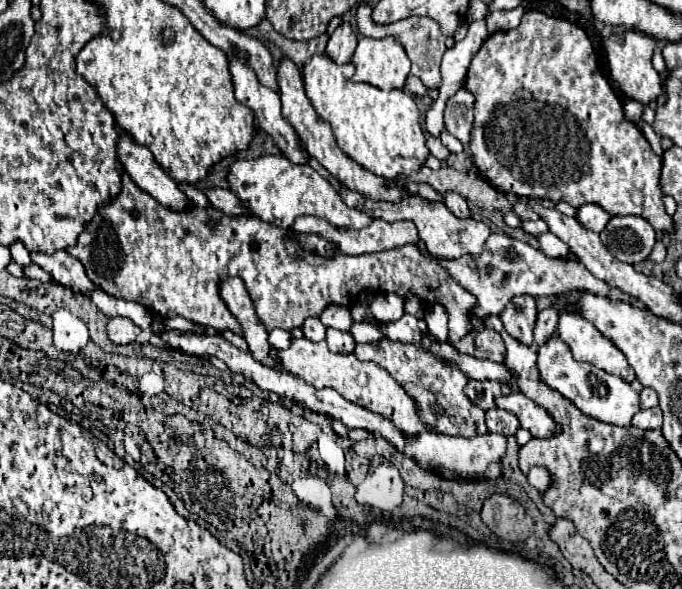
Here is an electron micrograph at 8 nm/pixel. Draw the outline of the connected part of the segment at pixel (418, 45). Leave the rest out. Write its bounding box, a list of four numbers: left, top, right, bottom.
[356,5,446,89]

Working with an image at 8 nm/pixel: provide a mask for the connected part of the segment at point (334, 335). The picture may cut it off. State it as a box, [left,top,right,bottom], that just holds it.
[326,329,356,353]

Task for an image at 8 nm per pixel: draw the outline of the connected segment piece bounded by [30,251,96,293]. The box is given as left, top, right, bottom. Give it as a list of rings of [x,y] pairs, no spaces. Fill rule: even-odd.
[[[56,251],[52,255],[48,255],[48,253],[30,253],[30,259],[38,267],[42,267],[46,273],[50,273],[56,283],[60,283],[64,287],[70,287],[72,291],[86,293],[86,291],[96,289],[90,283],[90,279],[86,277],[82,263],[78,263],[78,259],[74,259],[66,251]]]

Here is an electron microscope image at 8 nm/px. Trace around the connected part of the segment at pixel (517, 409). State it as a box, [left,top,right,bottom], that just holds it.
[496,391,560,437]

